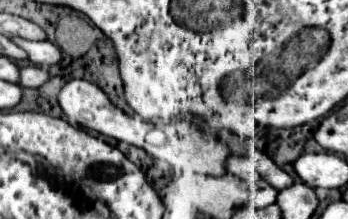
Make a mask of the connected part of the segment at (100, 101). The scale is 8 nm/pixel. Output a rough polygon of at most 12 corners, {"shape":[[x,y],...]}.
{"shape":[[84,79],[68,81],[58,105],[74,126],[146,149],[152,125],[124,115]]}

